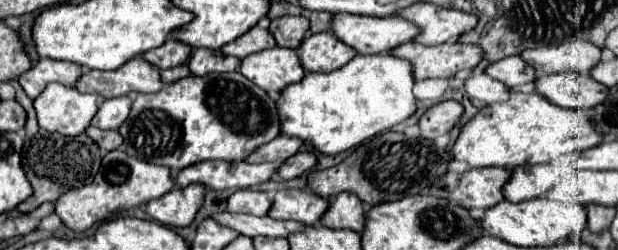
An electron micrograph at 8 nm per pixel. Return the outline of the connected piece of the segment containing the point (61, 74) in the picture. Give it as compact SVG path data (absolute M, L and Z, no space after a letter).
M41 58L31 70L19 76L19 84L29 98L37 98L37 94L41 94L49 82L73 86L79 76L81 66L73 66L73 62Z

